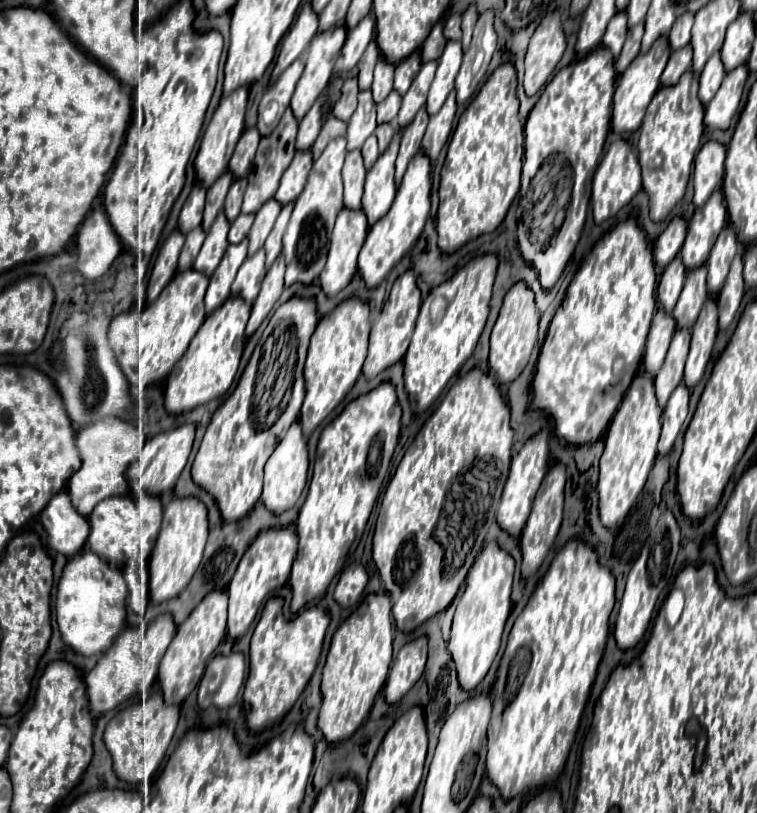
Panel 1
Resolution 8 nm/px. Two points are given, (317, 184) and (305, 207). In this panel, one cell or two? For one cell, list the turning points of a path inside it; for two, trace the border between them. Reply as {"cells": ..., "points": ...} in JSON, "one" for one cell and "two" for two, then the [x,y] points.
{"cells":"one","points":[[312,201]]}

